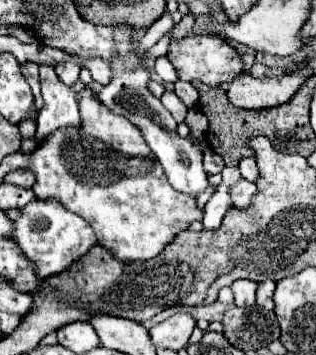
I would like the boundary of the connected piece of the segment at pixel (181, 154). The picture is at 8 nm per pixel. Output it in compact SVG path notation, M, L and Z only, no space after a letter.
M125 25L115 27L115 41L117 41L117 49L119 49L119 59L109 61L115 73L111 77L111 83L105 85L97 93L97 99L101 103L105 103L113 113L127 117L131 123L135 123L143 131L147 145L157 155L159 163L163 165L163 171L165 171L169 183L173 185L173 189L177 189L185 195L191 195L191 197L199 197L209 187L209 181L207 181L207 175L203 169L203 153L197 149L195 141L181 139L177 135L177 121L161 105L161 101L149 93L149 89L147 89L149 73L147 73L139 53L131 45L131 29Z

